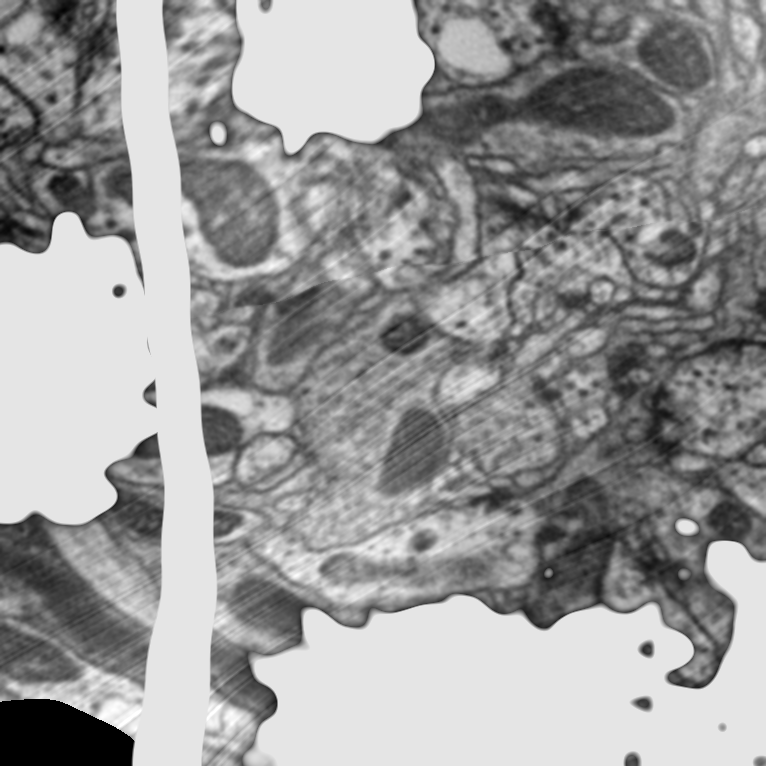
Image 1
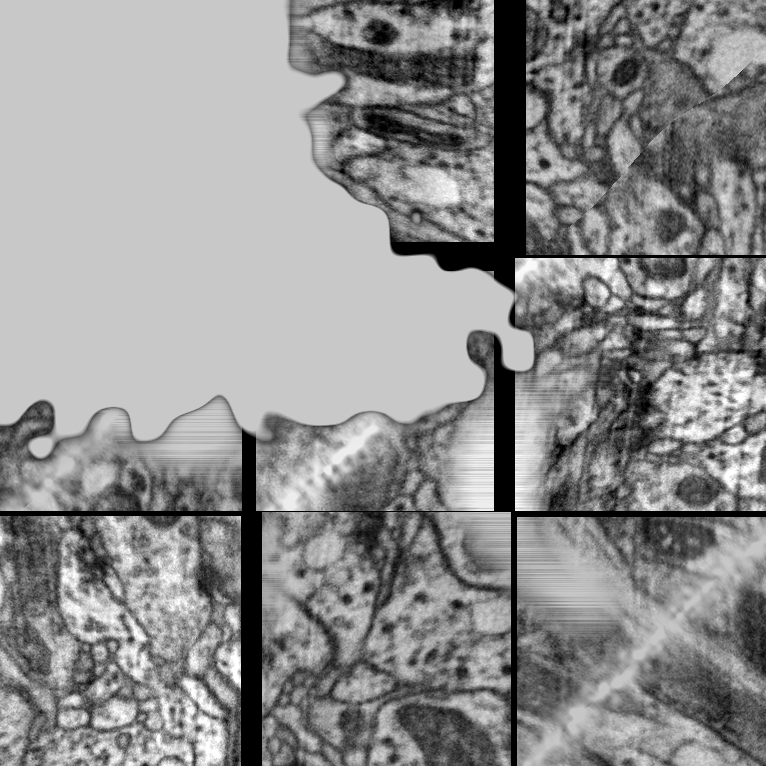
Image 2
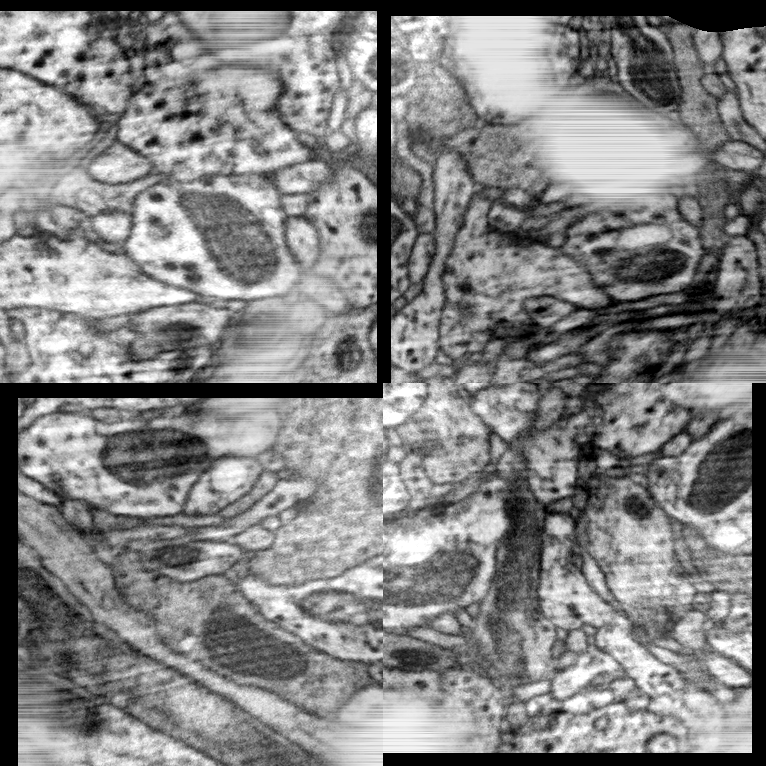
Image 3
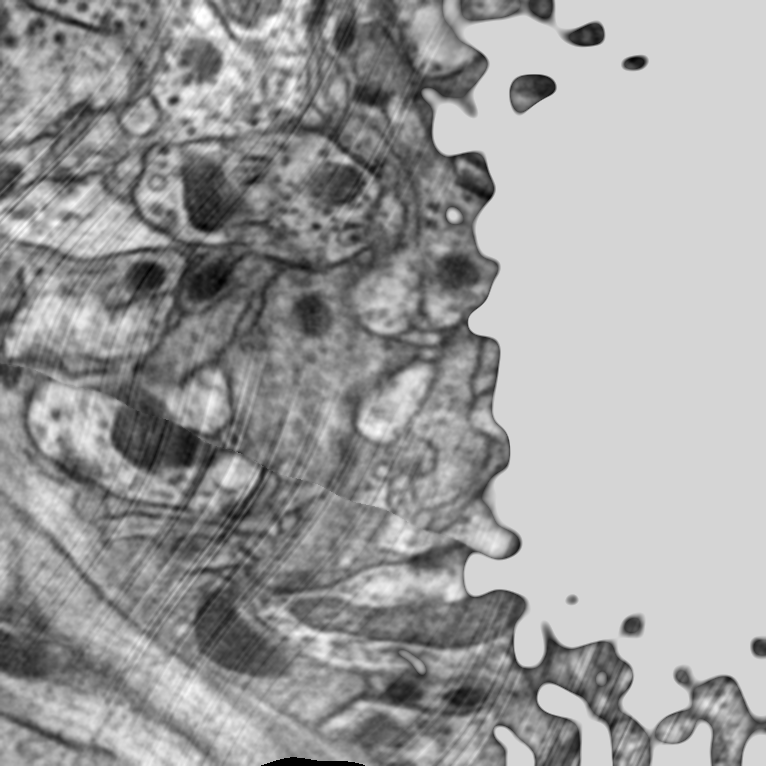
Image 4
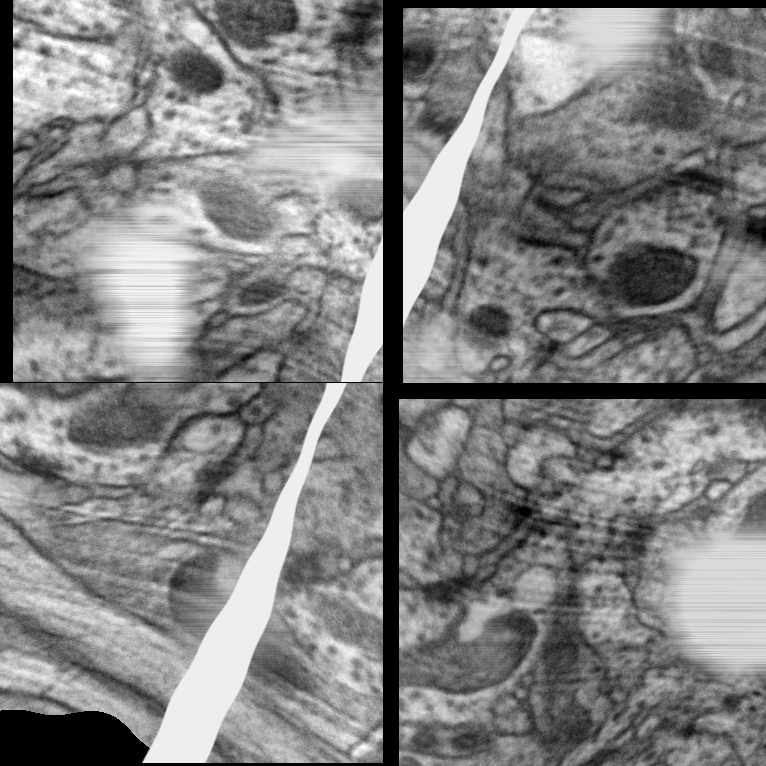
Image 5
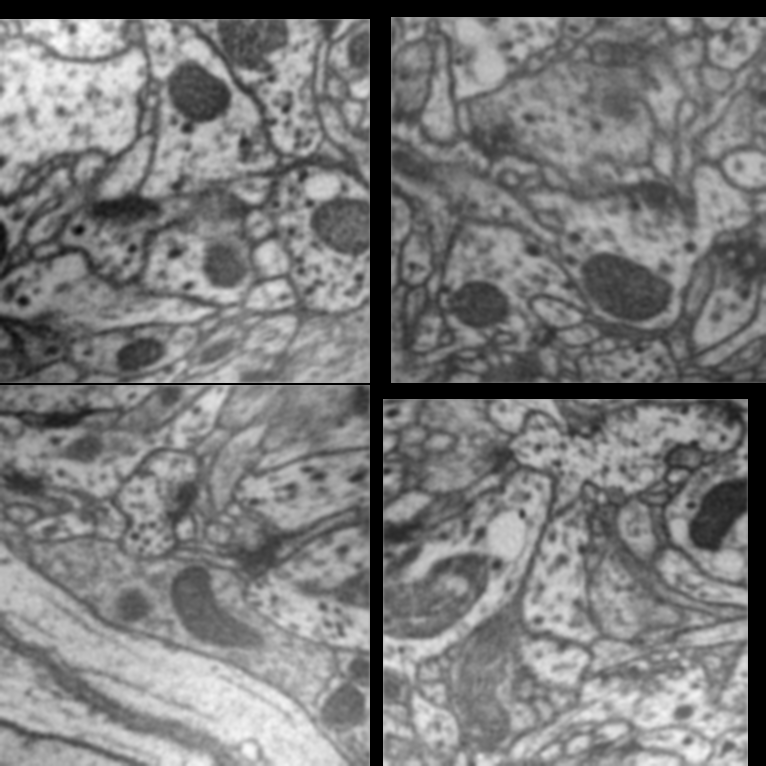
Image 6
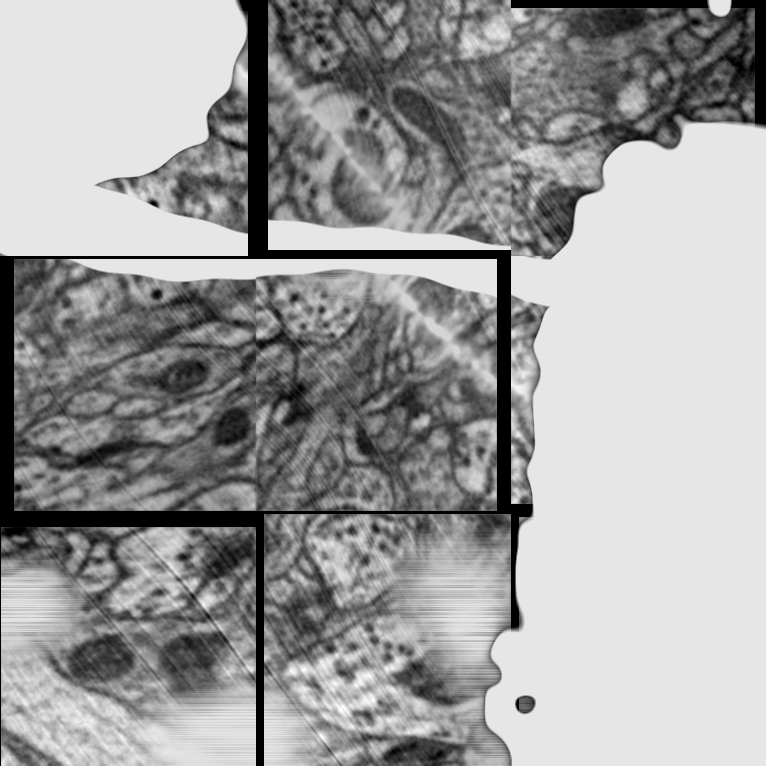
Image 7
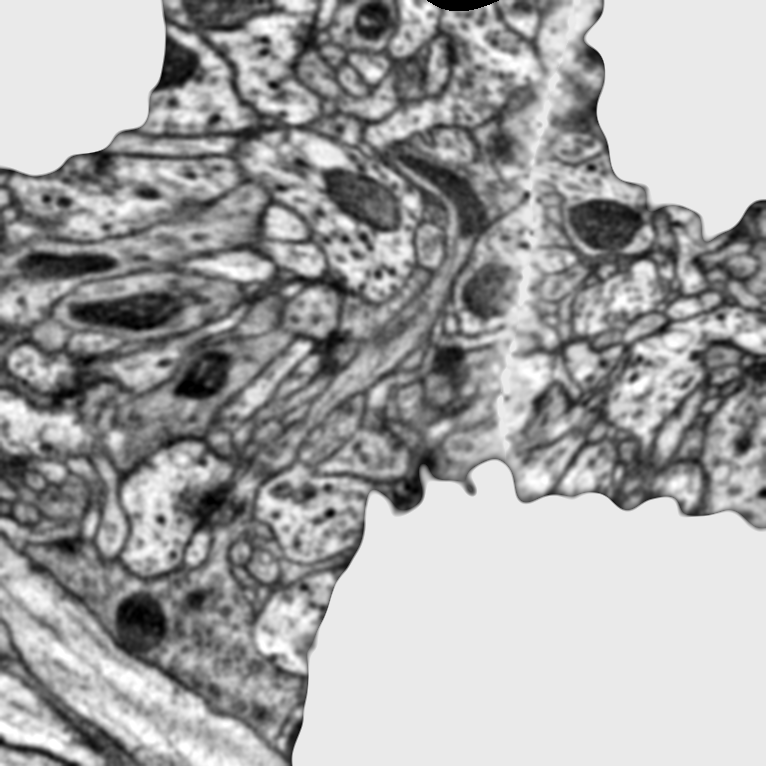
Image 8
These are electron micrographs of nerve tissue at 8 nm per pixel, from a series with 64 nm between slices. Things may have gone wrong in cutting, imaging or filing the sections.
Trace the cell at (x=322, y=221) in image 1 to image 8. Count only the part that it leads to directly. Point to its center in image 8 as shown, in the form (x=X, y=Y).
(x=284, y=224)

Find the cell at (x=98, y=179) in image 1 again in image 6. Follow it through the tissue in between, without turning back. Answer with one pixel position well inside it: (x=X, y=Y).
(x=200, y=258)

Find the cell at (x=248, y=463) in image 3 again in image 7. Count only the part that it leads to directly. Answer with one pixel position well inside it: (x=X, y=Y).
(x=196, y=541)

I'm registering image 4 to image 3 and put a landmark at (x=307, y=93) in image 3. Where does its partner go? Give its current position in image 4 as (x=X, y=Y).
(x=290, y=72)

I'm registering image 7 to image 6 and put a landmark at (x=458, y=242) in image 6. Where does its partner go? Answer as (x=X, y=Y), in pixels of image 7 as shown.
(x=454, y=185)

